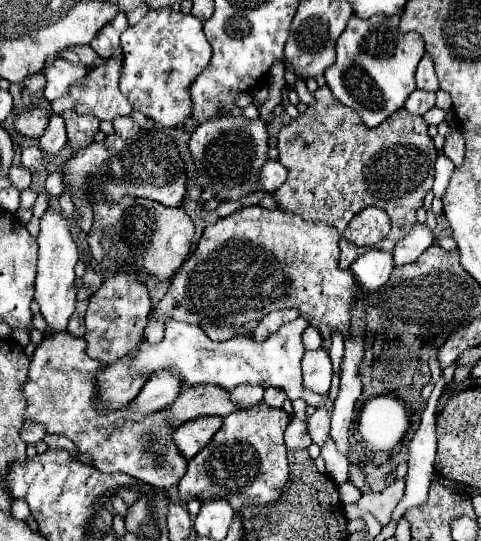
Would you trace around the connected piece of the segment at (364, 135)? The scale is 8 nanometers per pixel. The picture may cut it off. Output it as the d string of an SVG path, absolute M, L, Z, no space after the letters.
M318 87L314 97L316 103L300 113L300 117L278 135L278 161L288 169L288 179L274 193L278 209L312 221L324 221L342 233L356 213L366 207L378 207L390 215L392 229L388 237L374 247L380 251L392 251L396 241L416 223L416 209L422 207L424 195L432 189L434 161L438 153L434 141L428 137L426 121L420 115L410 115L406 109L400 109L380 127L366 129L354 109L342 105L328 87Z

